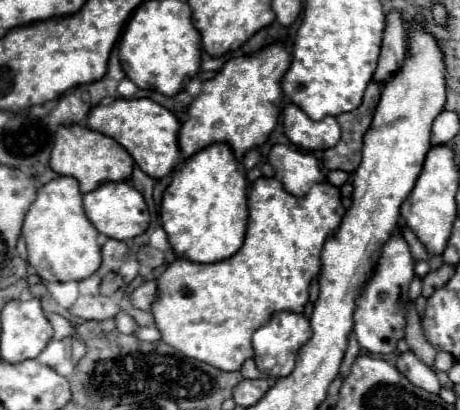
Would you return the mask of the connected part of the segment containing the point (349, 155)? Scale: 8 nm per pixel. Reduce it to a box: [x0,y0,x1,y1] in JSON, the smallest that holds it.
[322,81,382,173]

